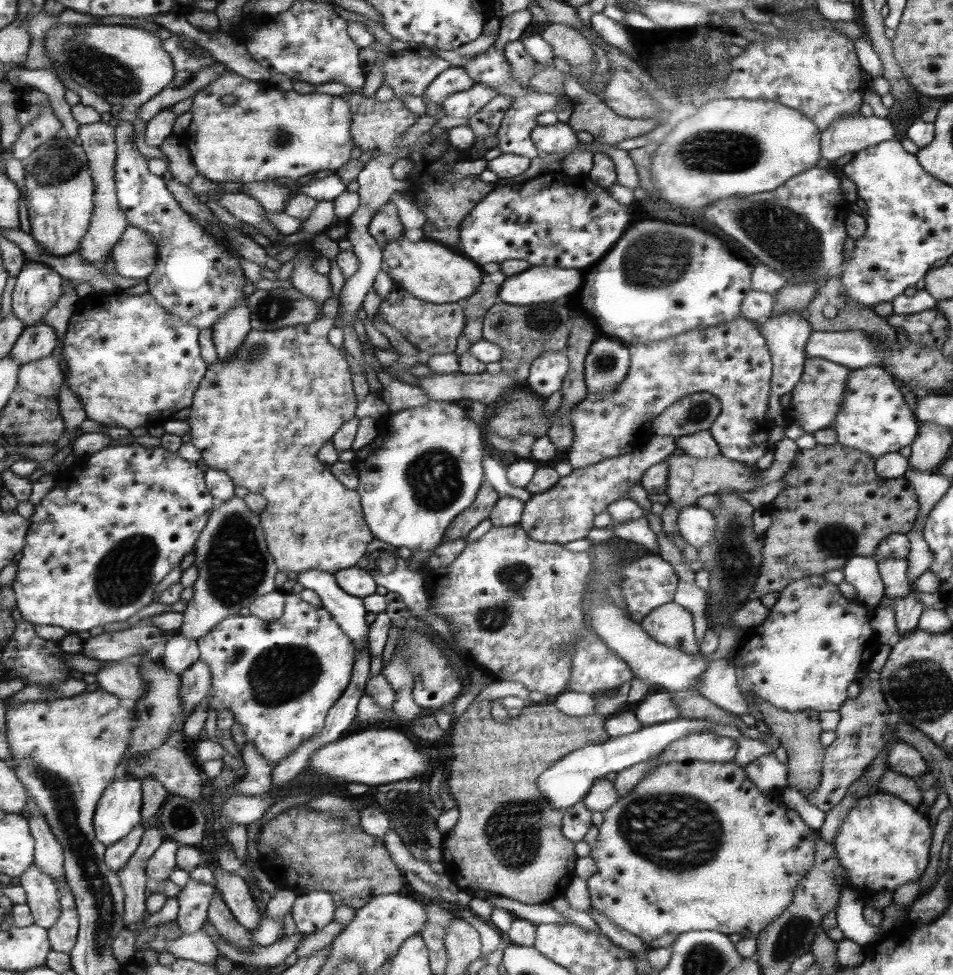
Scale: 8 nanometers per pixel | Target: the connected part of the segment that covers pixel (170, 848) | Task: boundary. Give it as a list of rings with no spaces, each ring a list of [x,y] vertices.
[[[162,840],[155,852],[147,859],[144,880],[149,885],[156,885],[168,880],[169,874],[176,867],[175,853],[179,844],[172,840]]]

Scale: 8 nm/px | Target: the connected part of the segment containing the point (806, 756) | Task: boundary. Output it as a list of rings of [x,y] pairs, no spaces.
[[[758,698],[756,701],[762,714],[760,726],[771,731],[772,736],[777,738],[780,747],[787,753],[786,787],[794,788],[803,797],[809,797],[819,787],[823,754],[825,754],[825,748],[819,743],[819,733],[822,730],[819,726],[818,713],[810,710],[787,712],[771,706],[768,702],[762,702]]]

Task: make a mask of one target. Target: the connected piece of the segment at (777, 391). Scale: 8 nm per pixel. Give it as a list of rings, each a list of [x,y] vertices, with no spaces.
[[[785,312],[785,314],[769,317],[759,323],[753,323],[755,323],[755,326],[759,326],[759,335],[766,340],[766,346],[773,357],[771,393],[769,399],[766,400],[766,415],[768,419],[775,421],[777,426],[783,425],[783,408],[779,404],[780,396],[790,392],[800,379],[803,372],[803,363],[806,361],[803,356],[803,346],[805,346],[805,342],[807,342],[812,330],[809,328],[805,315],[799,316],[799,314],[793,314],[793,312]]]

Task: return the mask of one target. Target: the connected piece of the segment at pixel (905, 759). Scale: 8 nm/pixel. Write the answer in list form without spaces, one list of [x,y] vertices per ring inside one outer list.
[[[897,741],[892,742],[887,751],[887,769],[909,778],[917,778],[927,769],[927,764],[915,748]]]

